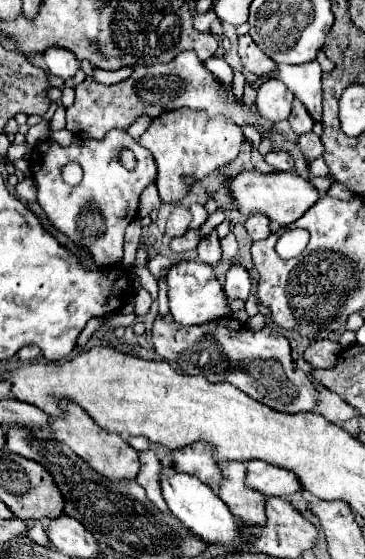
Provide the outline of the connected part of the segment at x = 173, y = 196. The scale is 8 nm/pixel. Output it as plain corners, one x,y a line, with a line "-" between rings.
171,110
155,118
147,132
139,138
139,144
153,152
157,164
157,180
155,186
163,202
181,202
191,184
185,178
193,176
195,180
203,180
213,172
221,170
225,164
233,162
245,142
243,130
233,126
227,118
205,118
205,114
197,114
195,110

